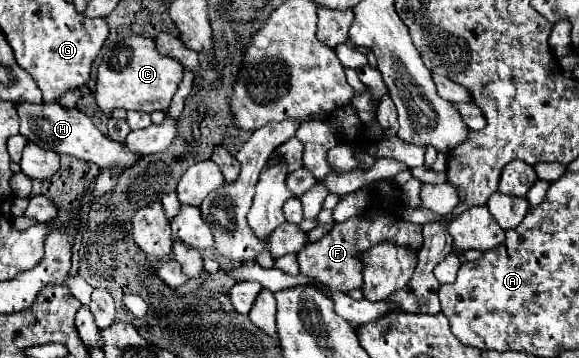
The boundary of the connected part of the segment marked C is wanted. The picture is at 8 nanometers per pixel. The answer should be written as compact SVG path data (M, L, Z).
M132 35L118 41L110 51L104 53L96 73L96 105L110 115L112 109L138 109L138 111L166 111L172 95L182 81L184 67L178 59L160 55L156 39L144 35Z

